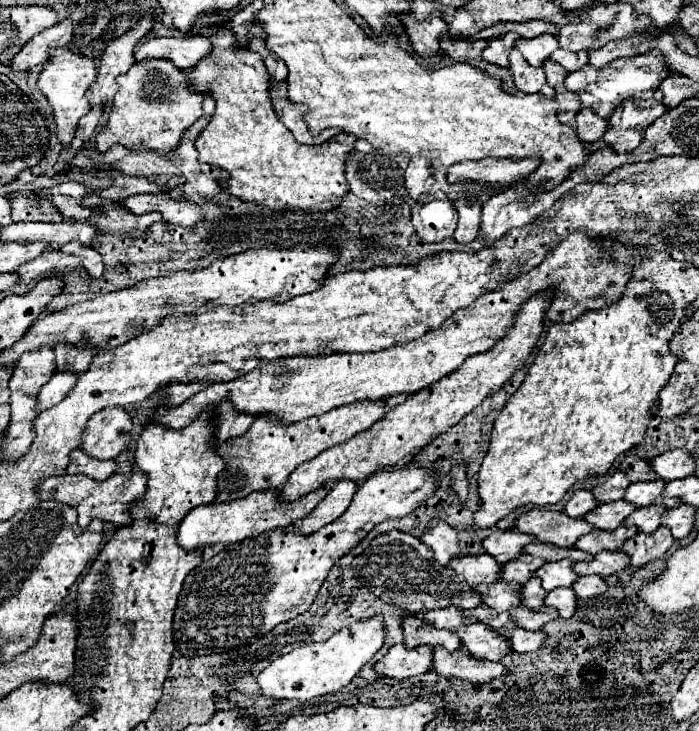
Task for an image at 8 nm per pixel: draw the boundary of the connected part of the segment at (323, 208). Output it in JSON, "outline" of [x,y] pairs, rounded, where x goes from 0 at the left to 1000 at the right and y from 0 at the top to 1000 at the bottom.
{"outline":[[[313,37],[302,48],[305,73],[265,103],[273,122],[299,124],[310,141],[299,171],[288,179],[279,201],[288,223],[305,223],[328,234],[322,259],[382,286],[436,286],[436,291],[468,291],[488,280],[496,267],[494,220],[511,187],[494,182],[459,198],[425,196],[419,182],[402,168],[388,144],[385,100],[371,73],[345,70],[328,40]]]}

